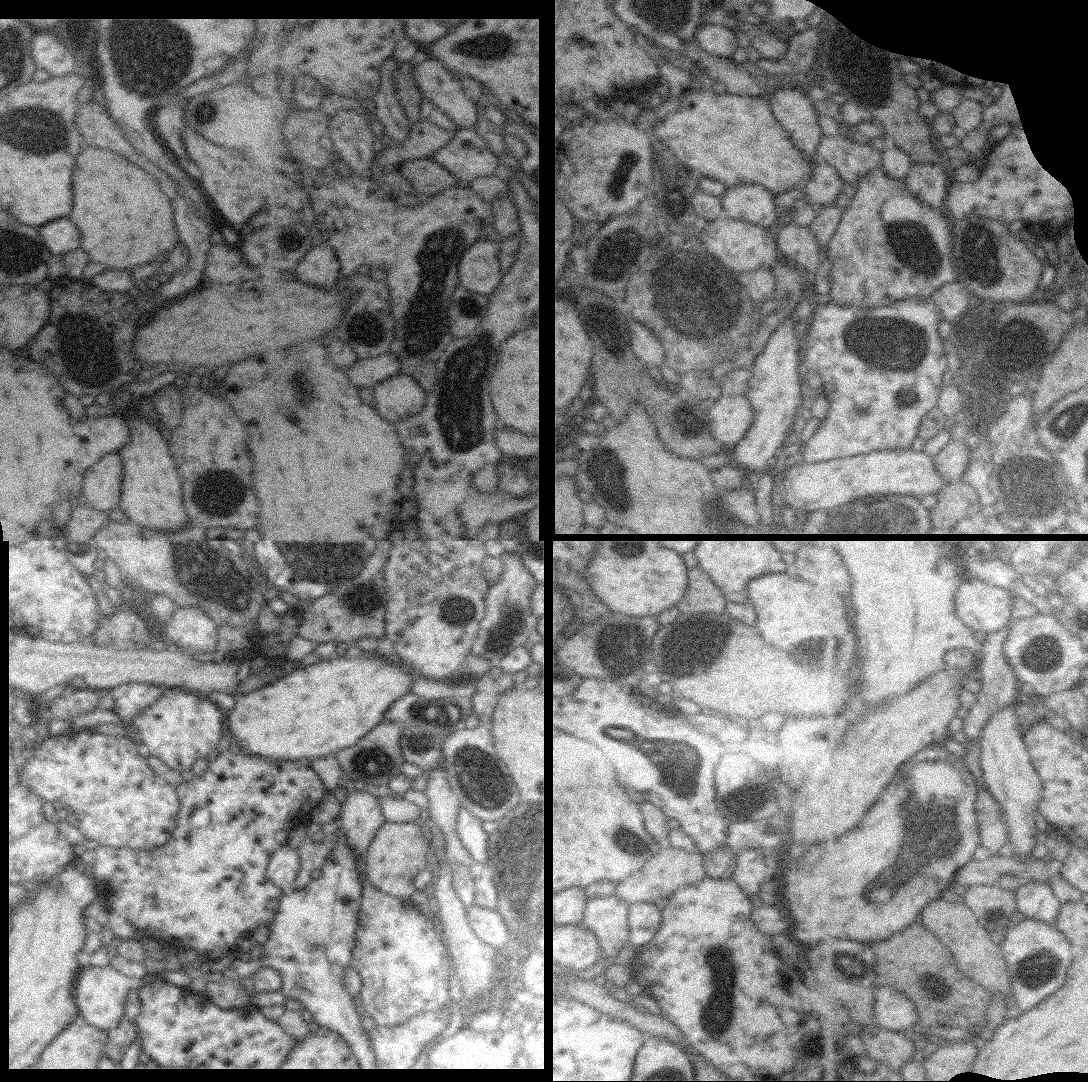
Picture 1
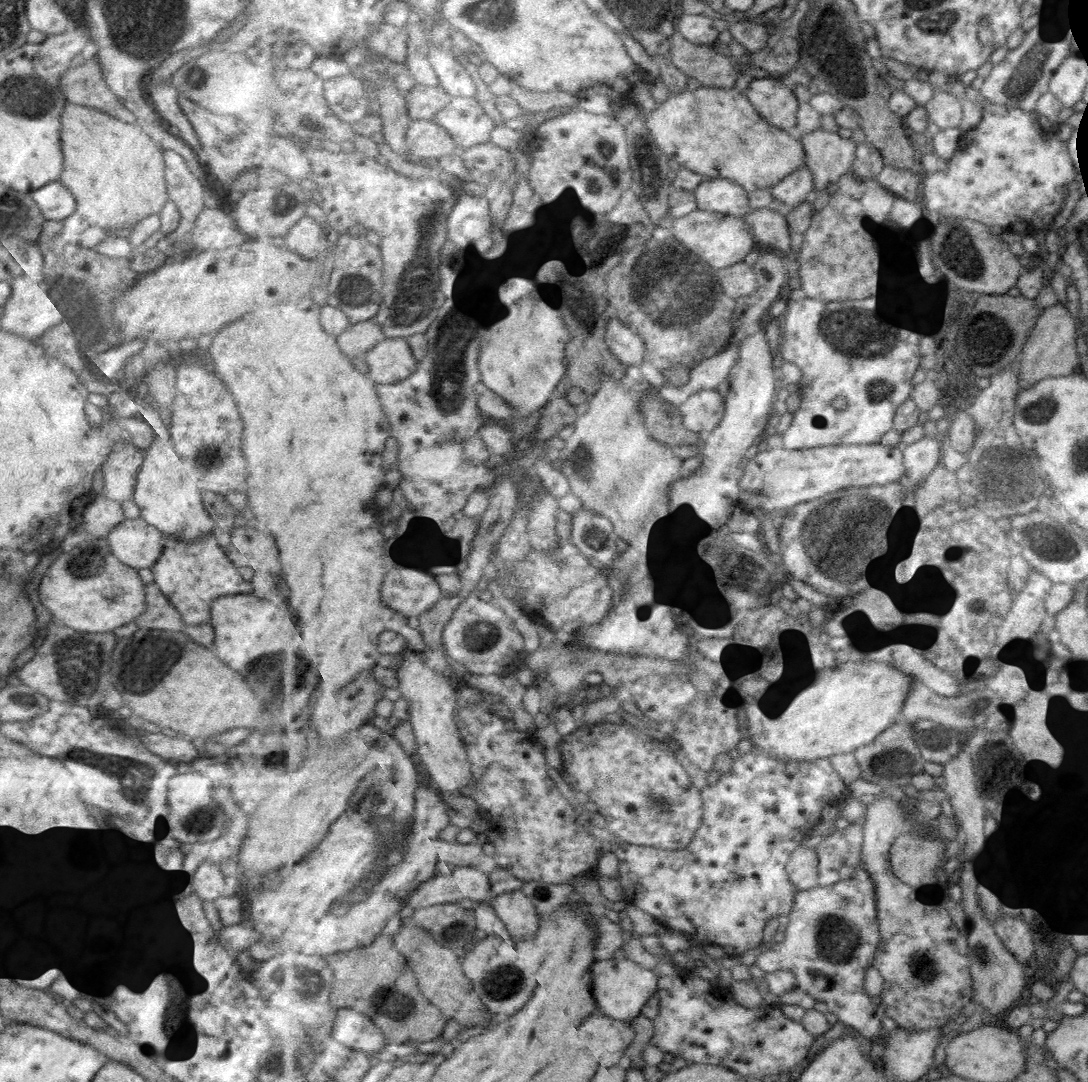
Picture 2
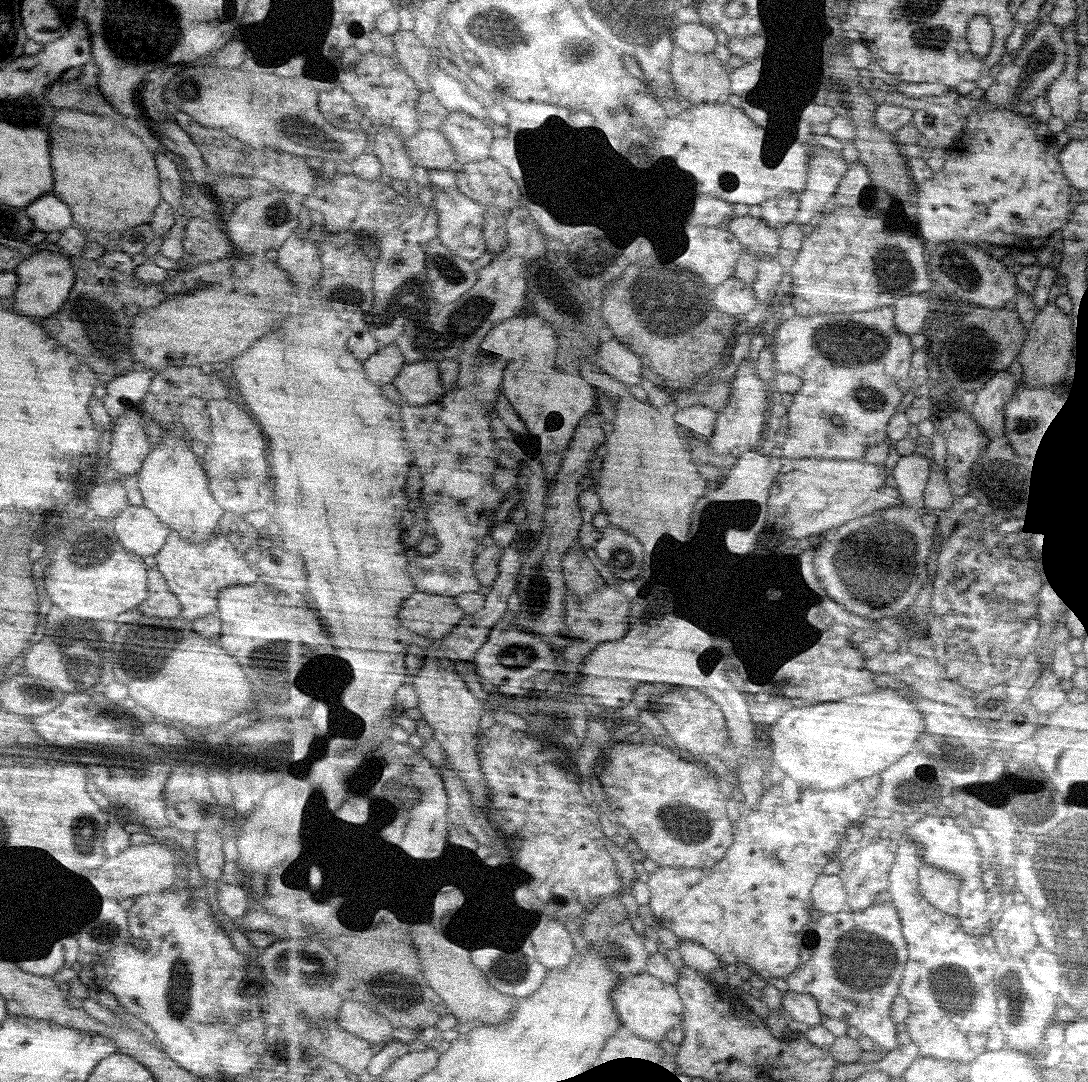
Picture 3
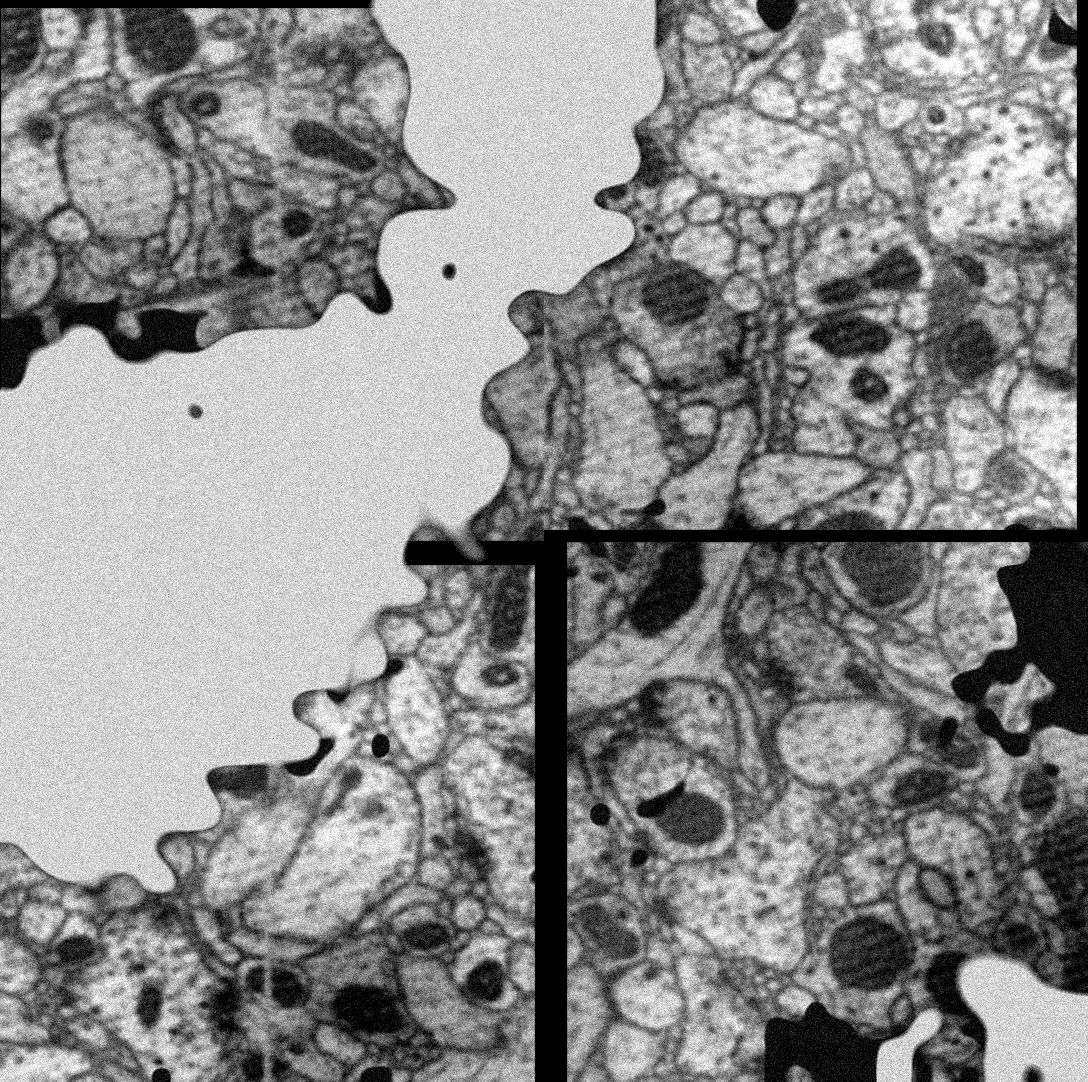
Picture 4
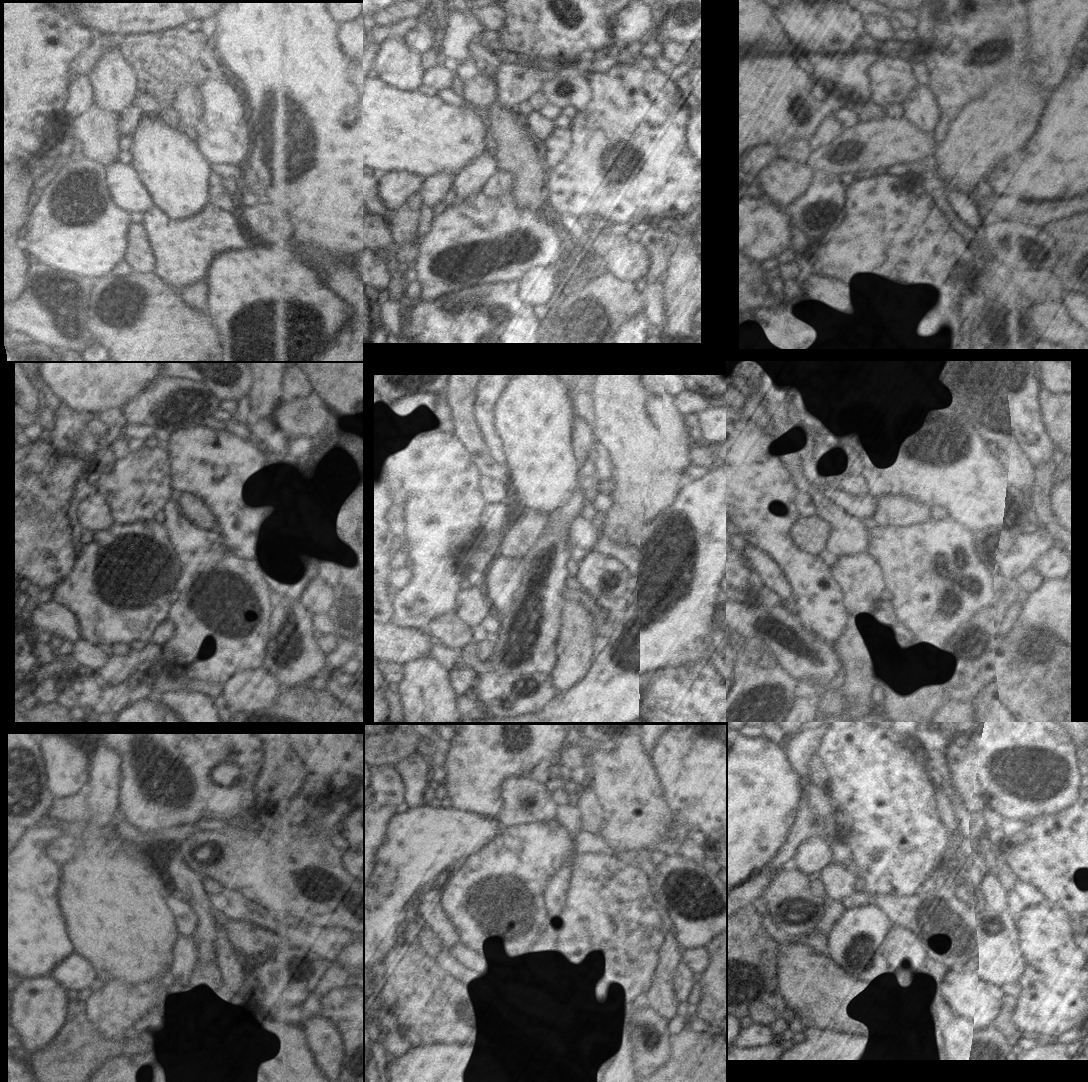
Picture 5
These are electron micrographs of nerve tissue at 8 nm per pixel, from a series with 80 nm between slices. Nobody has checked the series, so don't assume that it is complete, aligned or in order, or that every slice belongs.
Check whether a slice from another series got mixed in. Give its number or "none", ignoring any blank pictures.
none

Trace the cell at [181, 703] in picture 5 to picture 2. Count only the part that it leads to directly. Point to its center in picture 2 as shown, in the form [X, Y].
[909, 1057]

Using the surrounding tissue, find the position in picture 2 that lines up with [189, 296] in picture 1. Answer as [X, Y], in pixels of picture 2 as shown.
[182, 260]

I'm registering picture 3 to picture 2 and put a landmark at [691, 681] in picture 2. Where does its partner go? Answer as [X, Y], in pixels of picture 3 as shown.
[721, 703]

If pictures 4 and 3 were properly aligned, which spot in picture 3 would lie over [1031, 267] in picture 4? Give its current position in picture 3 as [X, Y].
[1025, 274]

